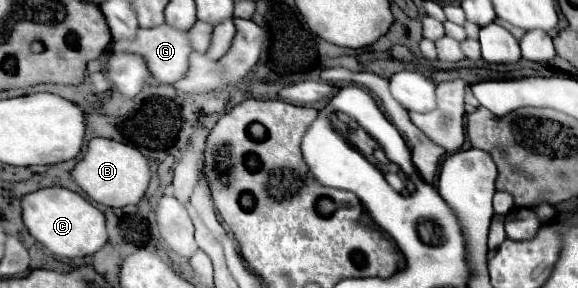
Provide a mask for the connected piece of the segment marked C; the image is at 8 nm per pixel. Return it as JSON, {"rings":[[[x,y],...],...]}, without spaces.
{"rings":[[[47,187],[35,193],[29,193],[21,199],[23,207],[23,223],[29,235],[45,245],[57,257],[85,257],[93,255],[107,243],[105,217],[81,195],[63,189],[63,187]]]}

